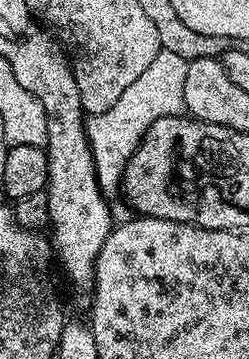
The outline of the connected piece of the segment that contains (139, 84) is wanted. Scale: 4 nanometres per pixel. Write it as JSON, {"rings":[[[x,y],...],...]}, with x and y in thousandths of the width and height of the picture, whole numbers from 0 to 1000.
{"rings":[[[643,136],[635,153],[618,153],[602,187],[586,187],[586,198],[570,198],[570,209],[554,209],[554,220],[538,220],[538,231],[522,231],[522,242],[506,242],[506,253],[490,253],[486,270],[458,287],[458,298],[442,298],[442,309],[373,315],[349,329],[353,396],[378,443],[386,496],[422,549],[450,554],[462,552],[462,538],[486,535],[506,465],[522,454],[554,398],[586,376],[586,365],[602,365],[602,354],[618,343],[635,343],[635,331],[719,326],[743,312],[739,256],[747,253],[755,175],[747,164],[731,164],[731,153],[699,153],[699,142]]]}

